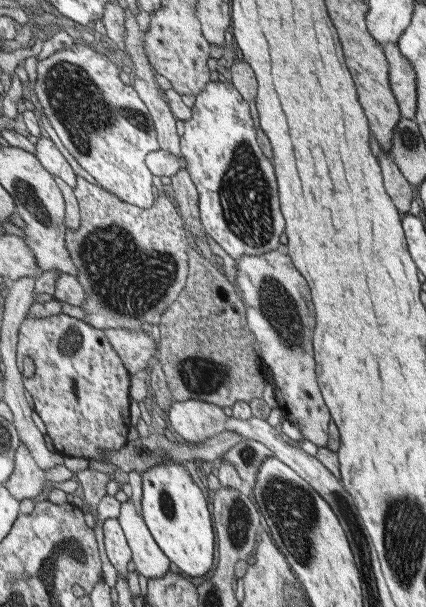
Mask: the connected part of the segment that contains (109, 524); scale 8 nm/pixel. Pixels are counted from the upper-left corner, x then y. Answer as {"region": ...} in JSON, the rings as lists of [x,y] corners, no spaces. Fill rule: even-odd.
{"region":[[[107,519],[104,521],[104,541],[107,556],[115,567],[118,576],[127,577],[132,569],[133,552],[123,527],[118,519]]]}

